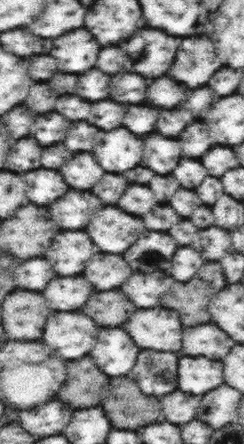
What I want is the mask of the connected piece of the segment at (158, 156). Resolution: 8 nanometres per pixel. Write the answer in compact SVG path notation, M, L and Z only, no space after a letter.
M151 134L145 138L143 166L151 168L157 174L169 174L181 158L179 142L165 138L161 134Z

